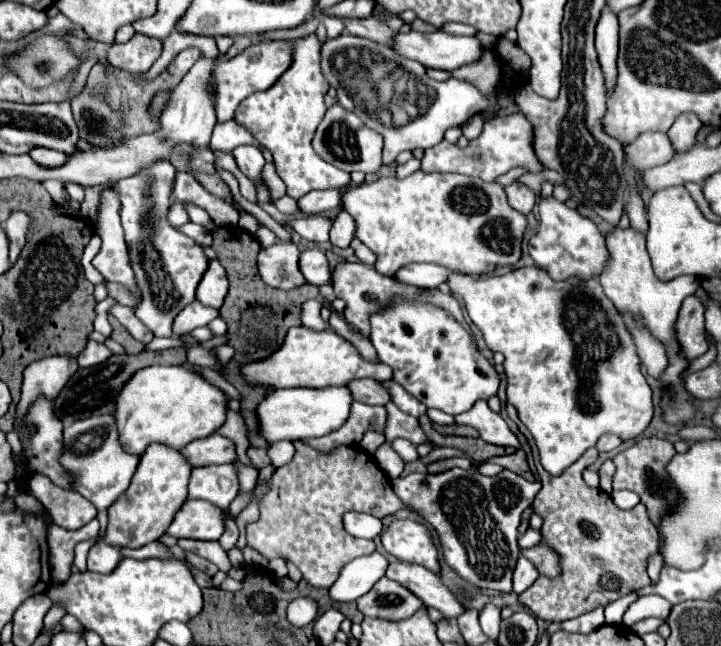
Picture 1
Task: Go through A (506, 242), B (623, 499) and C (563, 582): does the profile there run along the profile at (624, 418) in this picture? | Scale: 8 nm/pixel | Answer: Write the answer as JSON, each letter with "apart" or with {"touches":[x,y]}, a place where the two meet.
{"A":{"touches":[471,276]},"B":"apart","C":{"touches":[570,465]}}

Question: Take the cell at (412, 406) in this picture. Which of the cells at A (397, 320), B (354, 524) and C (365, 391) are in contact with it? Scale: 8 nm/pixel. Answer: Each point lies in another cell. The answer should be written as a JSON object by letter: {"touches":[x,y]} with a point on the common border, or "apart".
{"A":{"touches":[410,393]},"B":"apart","C":{"touches":[385,389]}}

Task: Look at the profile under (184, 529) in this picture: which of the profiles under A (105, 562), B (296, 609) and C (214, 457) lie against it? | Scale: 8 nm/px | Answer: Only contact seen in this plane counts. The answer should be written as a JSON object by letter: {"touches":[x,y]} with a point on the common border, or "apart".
{"A":"apart","B":"apart","C":"apart"}

